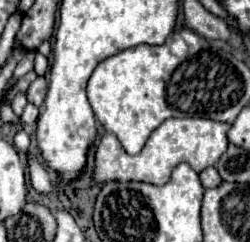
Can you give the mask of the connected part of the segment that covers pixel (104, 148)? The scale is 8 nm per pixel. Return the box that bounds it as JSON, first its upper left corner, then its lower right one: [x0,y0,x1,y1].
[92,118,230,186]

